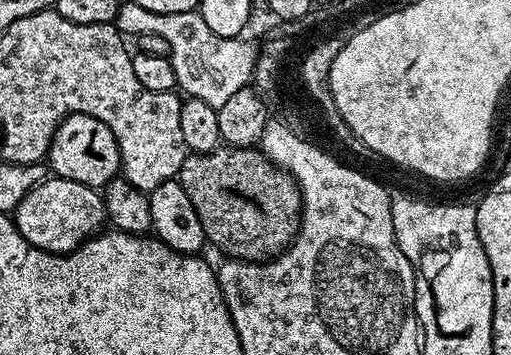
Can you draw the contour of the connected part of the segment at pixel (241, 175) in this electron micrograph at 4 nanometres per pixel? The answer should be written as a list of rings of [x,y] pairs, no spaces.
[[[218,146],[214,152],[186,155],[179,173],[183,190],[203,222],[205,239],[235,260],[271,260],[292,244],[301,228],[301,188],[291,172],[283,170],[256,147]]]

